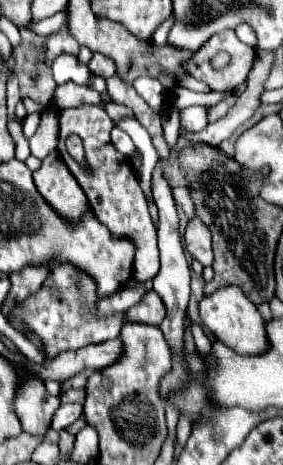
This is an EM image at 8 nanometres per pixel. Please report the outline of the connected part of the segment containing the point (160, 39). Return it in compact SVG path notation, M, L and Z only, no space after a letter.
M173 16L157 28L157 32L155 32L153 38L151 38L151 46L153 46L153 48L159 48L159 46L163 46L163 44L167 42L167 32L169 32L171 24L173 24Z

